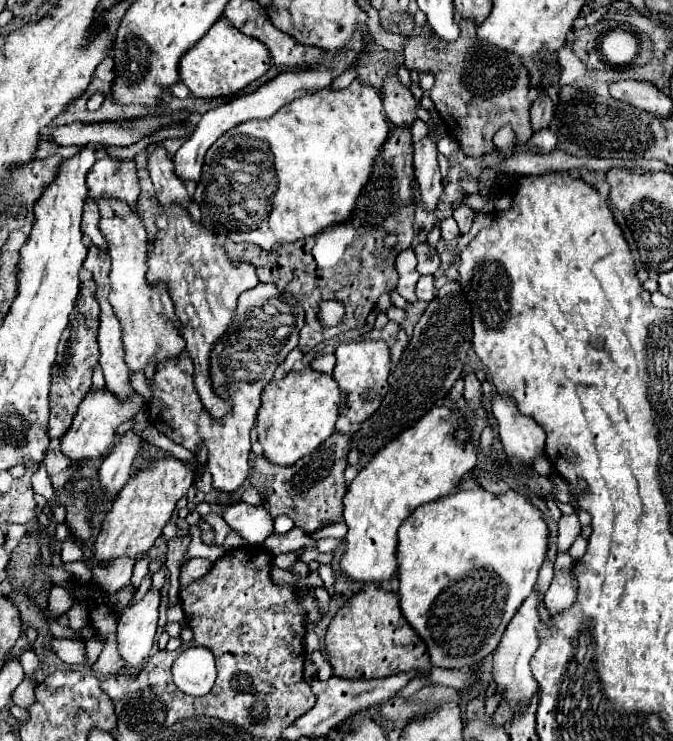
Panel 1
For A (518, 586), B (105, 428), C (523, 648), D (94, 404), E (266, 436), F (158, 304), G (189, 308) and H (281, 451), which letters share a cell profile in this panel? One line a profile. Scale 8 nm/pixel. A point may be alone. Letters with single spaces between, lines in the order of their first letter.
A
B D
C
E H
F
G

